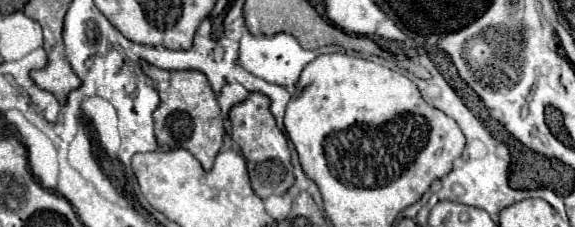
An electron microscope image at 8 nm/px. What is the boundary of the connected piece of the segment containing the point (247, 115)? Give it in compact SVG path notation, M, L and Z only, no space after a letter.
M250 93L242 103L234 105L230 111L230 135L238 145L242 157L246 159L252 189L260 199L268 195L282 195L294 185L294 173L290 163L290 149L286 135L276 127L270 113L270 99L262 93Z

